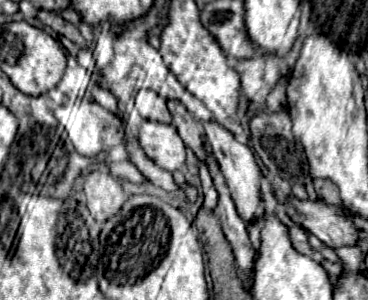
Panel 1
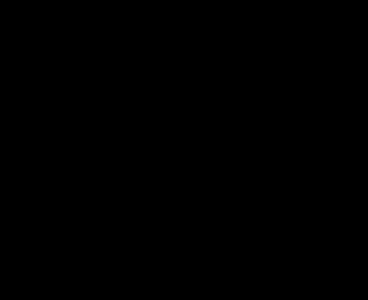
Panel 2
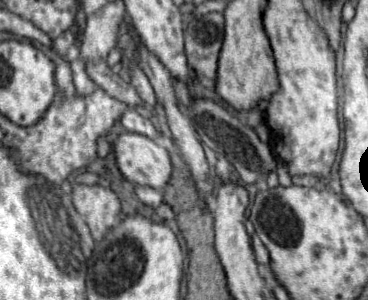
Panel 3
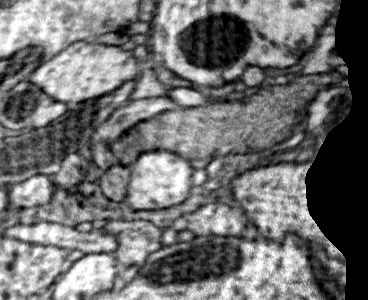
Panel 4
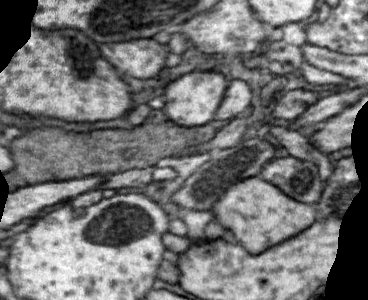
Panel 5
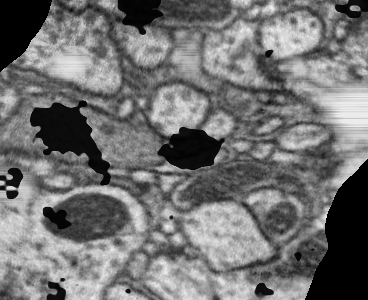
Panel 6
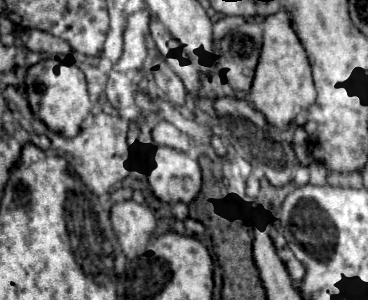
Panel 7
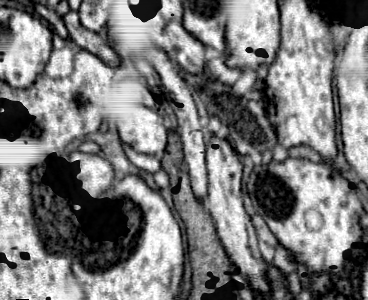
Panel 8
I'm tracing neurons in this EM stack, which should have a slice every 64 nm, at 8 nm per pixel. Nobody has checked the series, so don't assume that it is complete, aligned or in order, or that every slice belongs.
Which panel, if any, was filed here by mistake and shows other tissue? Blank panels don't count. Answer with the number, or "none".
none

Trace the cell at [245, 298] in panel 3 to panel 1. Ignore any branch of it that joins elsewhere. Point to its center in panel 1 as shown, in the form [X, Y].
[236, 161]

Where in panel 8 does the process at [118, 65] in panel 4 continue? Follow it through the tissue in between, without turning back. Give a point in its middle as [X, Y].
[254, 31]

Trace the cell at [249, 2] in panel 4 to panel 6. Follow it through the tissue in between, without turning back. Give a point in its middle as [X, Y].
[34, 248]

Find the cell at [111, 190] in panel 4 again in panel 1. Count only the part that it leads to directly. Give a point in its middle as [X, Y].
[152, 107]

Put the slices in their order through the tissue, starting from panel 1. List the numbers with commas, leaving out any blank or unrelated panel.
1, 8, 3, 7, 5, 6, 4

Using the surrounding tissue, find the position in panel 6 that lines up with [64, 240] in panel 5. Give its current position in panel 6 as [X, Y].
[24, 226]

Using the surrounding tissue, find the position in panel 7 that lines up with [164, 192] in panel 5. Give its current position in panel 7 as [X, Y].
[271, 188]

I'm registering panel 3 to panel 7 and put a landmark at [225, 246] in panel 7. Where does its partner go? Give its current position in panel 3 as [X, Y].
[191, 232]

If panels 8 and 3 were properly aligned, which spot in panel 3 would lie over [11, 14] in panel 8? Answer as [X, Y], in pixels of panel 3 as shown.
[11, 43]

